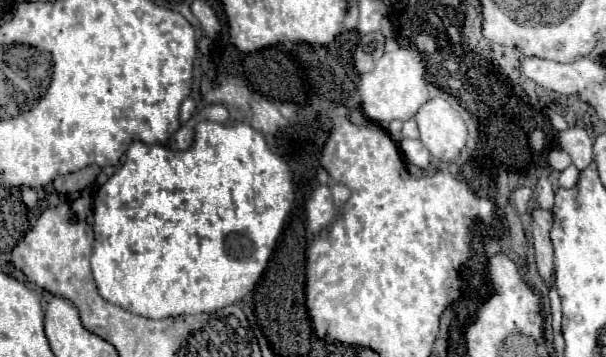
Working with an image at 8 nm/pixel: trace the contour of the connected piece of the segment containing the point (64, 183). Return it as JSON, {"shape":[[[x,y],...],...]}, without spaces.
{"shape":[[[92,164],[70,176],[58,176],[58,180],[54,180],[52,184],[58,194],[72,194],[72,192],[78,192],[78,190],[84,190],[86,186],[90,186],[96,180],[98,172],[100,172],[100,166]]]}

